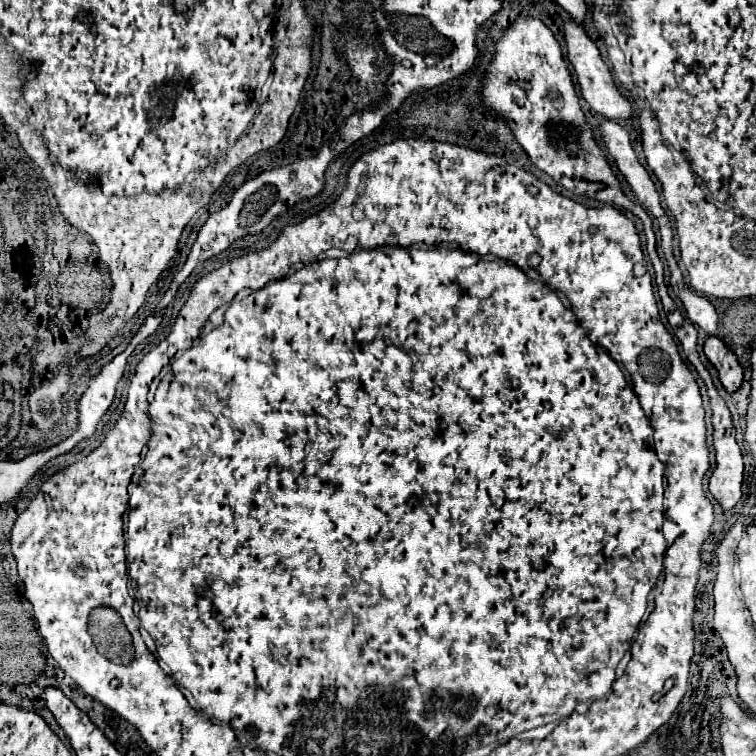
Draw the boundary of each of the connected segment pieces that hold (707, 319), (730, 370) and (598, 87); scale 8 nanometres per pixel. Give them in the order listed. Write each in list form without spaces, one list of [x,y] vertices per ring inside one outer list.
[[[681,292],[681,302],[687,310],[687,316],[693,324],[699,324],[707,334],[715,334],[717,330],[717,310],[715,306],[693,292]]]
[[[709,336],[705,340],[703,352],[707,360],[717,368],[719,380],[727,388],[727,392],[735,392],[743,382],[743,370],[741,370],[741,364],[737,362],[737,356],[717,336]]]
[[[569,18],[569,20],[563,22],[563,34],[565,34],[565,44],[567,44],[567,58],[569,58],[569,62],[571,62],[573,68],[575,68],[581,94],[583,94],[583,98],[589,102],[589,106],[591,106],[595,112],[599,112],[601,116],[609,118],[609,120],[617,120],[617,118],[627,118],[627,116],[631,116],[631,106],[629,106],[629,102],[627,102],[627,100],[621,96],[621,92],[617,90],[609,68],[607,68],[605,62],[601,60],[601,54],[599,54],[597,44],[589,38],[589,34],[585,32],[585,28],[579,26],[579,24],[575,24],[575,22],[571,22],[571,18]]]

